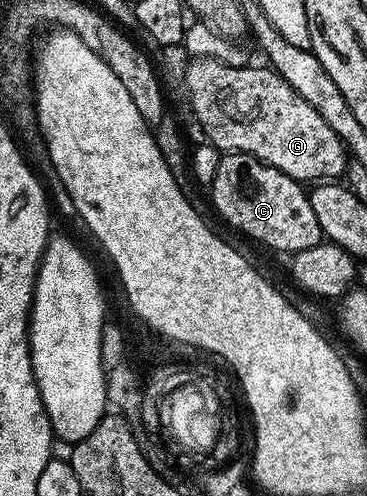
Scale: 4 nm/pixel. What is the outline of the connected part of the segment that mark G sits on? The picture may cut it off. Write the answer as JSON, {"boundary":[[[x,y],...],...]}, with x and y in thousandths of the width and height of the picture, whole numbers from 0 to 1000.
{"boundary":[[[559,111],[515,117],[501,137],[496,169],[512,181],[512,208],[523,214],[531,246],[545,248],[564,286],[583,290],[605,308],[687,313],[725,333],[779,349],[820,373],[850,373],[864,365],[916,365],[946,347],[954,313],[937,288],[877,244],[877,234],[856,222],[856,212],[823,204],[801,179],[738,133],[673,135],[616,131]]]}

